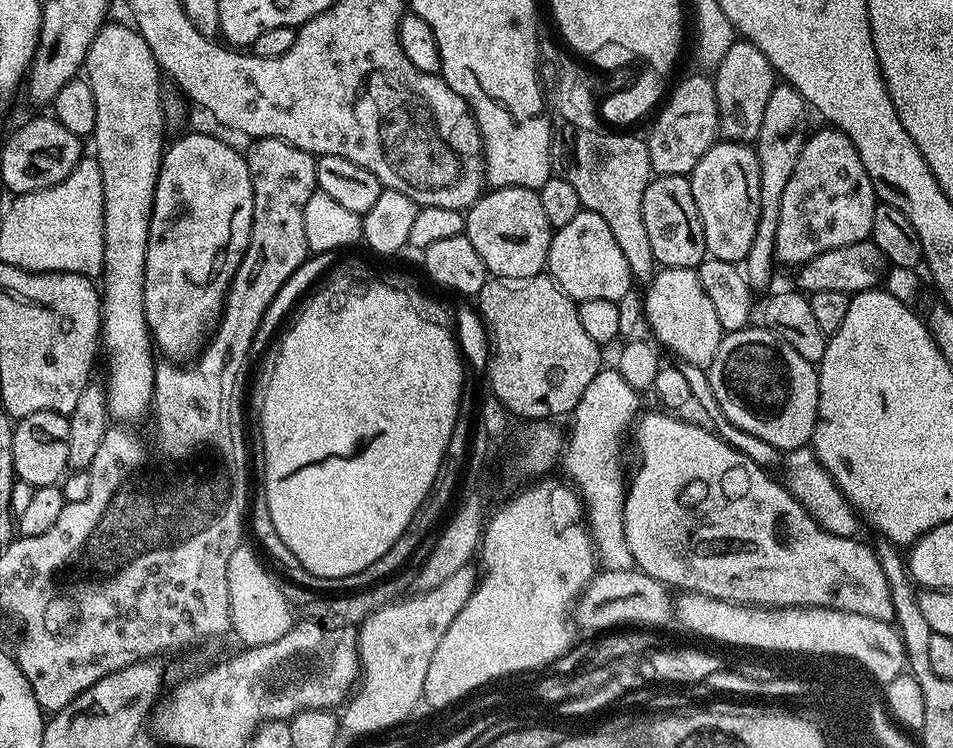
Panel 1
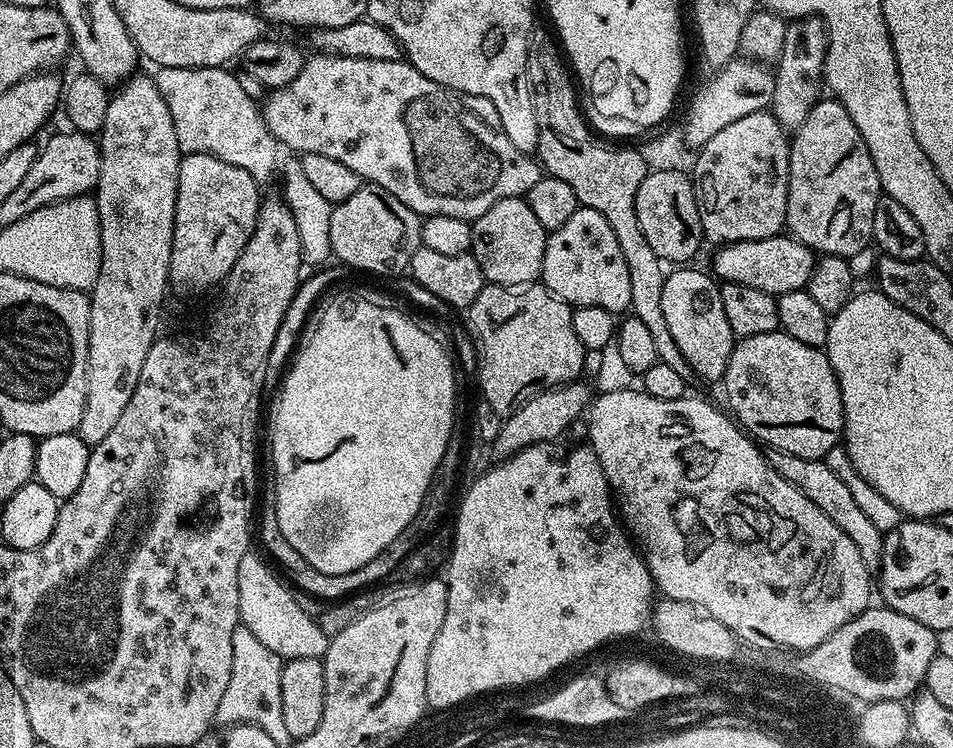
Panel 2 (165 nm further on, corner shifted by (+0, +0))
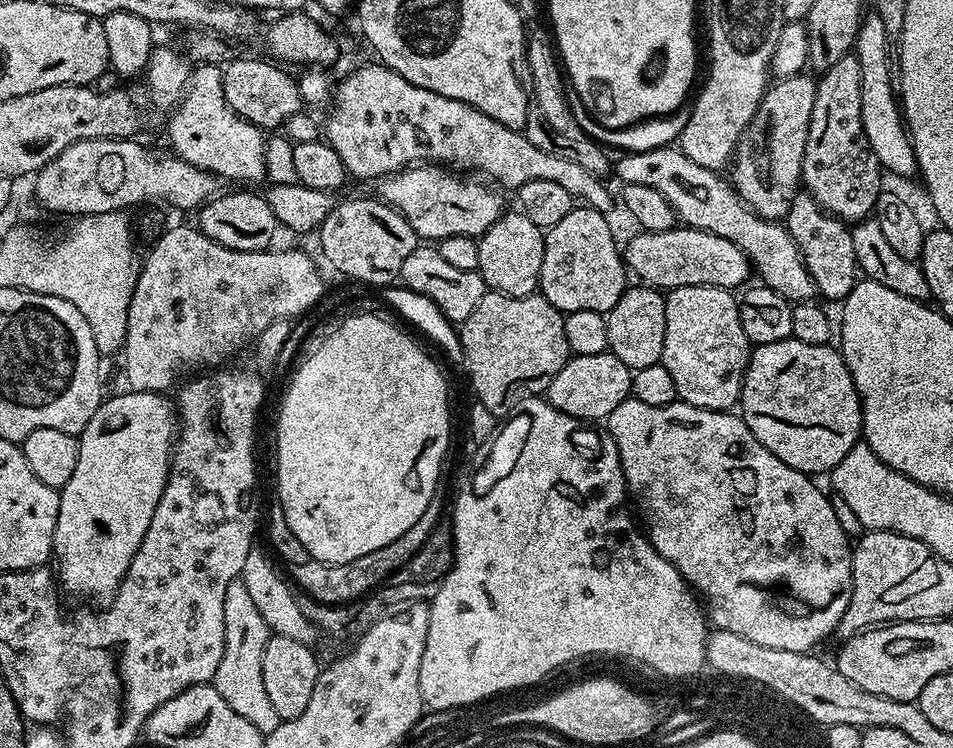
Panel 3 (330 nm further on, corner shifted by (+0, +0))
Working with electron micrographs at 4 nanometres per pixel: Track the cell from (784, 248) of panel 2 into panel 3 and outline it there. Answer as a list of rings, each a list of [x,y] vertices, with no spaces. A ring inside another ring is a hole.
[[[677,226],[665,232],[637,231],[637,236],[632,236],[622,248],[622,255],[627,268],[633,277],[641,276],[645,285],[657,290],[671,290],[678,286],[714,286],[715,288],[726,288],[736,290],[739,284],[747,285],[748,272],[750,276],[750,261],[746,253],[738,250],[734,242],[726,238],[718,238],[718,234],[703,232],[697,228]]]

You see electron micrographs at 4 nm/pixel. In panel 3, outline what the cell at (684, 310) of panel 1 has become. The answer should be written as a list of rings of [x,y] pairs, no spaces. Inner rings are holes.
[[[678,286],[665,295],[666,342],[660,363],[670,370],[674,390],[683,403],[702,410],[726,412],[740,403],[744,371],[753,345],[742,330],[740,305],[729,289]],[[733,296],[733,297],[732,297]]]

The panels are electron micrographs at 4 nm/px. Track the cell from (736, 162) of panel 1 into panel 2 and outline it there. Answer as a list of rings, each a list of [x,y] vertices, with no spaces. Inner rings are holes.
[[[765,110],[746,114],[746,118],[738,118],[738,122],[730,122],[730,126],[718,130],[710,142],[698,149],[695,153],[694,187],[704,238],[709,245],[723,246],[761,240],[781,235],[785,231],[789,147],[789,133],[772,117],[771,111]]]

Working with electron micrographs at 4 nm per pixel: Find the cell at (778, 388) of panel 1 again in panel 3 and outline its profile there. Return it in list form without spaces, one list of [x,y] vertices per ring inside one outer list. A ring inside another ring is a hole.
[[[789,338],[782,342],[755,345],[744,371],[738,412],[746,426],[750,426],[754,438],[758,438],[770,454],[805,474],[831,473],[832,468],[846,458],[850,446],[862,440],[864,411],[860,395],[854,386],[854,378],[850,378],[844,357],[832,344],[811,344]]]

